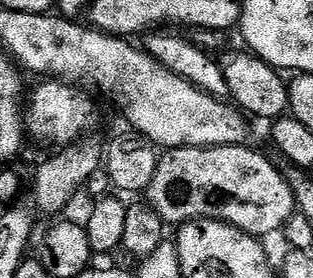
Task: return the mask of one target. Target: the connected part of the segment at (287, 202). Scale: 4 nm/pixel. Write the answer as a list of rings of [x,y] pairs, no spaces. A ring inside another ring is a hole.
[[[221,144],[218,148],[179,148],[169,150],[157,161],[153,181],[149,184],[150,193],[157,192],[151,199],[152,207],[162,214],[168,214],[176,206],[177,200],[189,199],[194,213],[205,214],[209,204],[213,207],[212,215],[226,224],[234,224],[248,236],[265,238],[268,232],[284,229],[285,225],[295,215],[293,191],[287,182],[285,172],[277,169],[261,152],[256,152],[250,146],[240,144]]]

